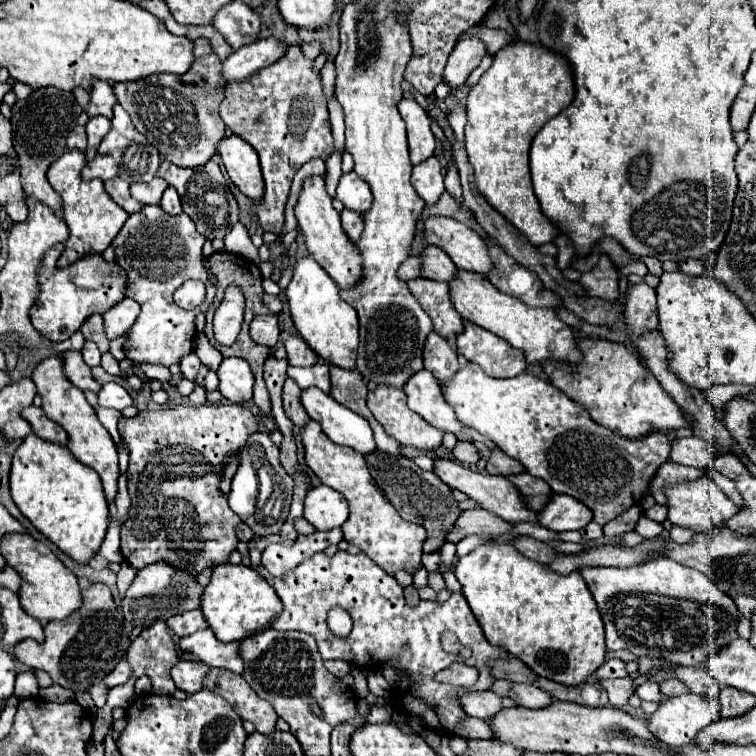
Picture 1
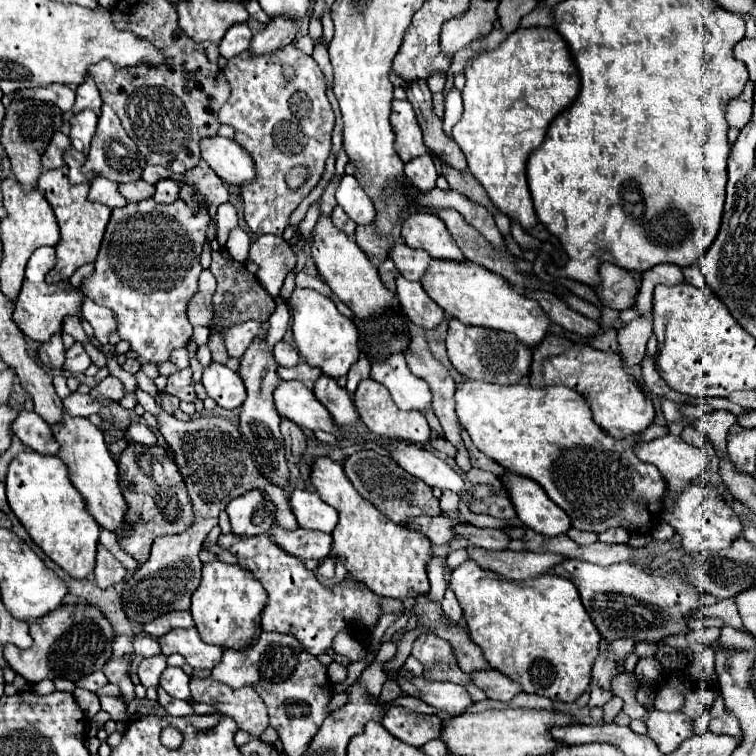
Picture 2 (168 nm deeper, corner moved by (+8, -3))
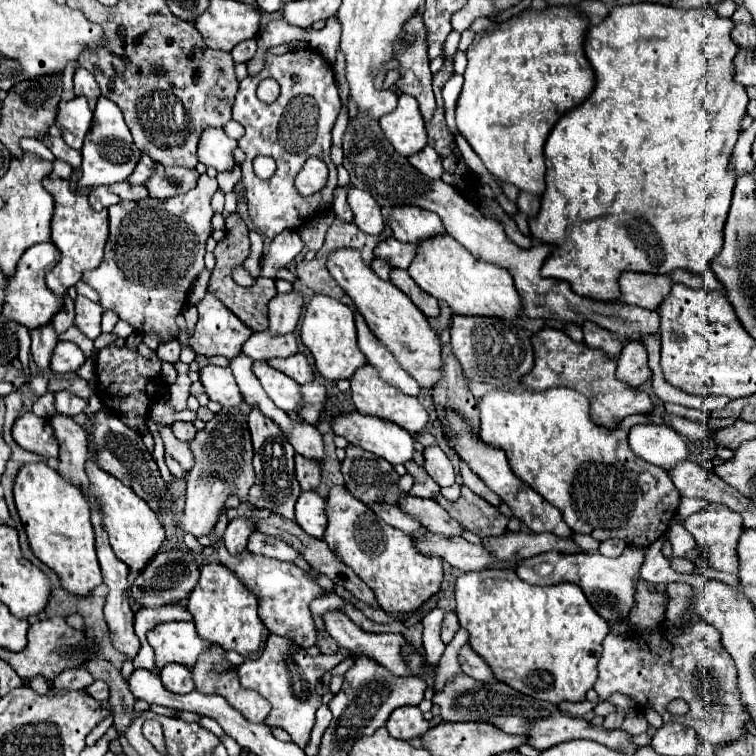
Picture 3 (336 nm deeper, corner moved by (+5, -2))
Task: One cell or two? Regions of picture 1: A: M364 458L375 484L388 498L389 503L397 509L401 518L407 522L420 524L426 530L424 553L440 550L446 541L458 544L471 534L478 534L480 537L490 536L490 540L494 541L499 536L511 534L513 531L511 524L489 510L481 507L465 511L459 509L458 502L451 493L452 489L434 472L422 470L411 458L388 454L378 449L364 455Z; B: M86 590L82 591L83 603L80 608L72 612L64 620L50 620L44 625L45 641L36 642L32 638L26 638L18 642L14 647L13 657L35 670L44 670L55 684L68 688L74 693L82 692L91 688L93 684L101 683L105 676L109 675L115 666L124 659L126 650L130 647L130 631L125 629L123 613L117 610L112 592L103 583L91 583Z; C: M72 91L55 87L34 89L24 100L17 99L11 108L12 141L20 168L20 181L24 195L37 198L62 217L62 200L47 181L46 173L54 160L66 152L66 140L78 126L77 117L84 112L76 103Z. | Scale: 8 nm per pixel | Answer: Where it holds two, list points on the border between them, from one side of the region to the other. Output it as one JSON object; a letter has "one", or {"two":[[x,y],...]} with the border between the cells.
{"A":{"two":[[462,511],[448,529],[445,536],[446,540]]},"B":"one","C":"one"}

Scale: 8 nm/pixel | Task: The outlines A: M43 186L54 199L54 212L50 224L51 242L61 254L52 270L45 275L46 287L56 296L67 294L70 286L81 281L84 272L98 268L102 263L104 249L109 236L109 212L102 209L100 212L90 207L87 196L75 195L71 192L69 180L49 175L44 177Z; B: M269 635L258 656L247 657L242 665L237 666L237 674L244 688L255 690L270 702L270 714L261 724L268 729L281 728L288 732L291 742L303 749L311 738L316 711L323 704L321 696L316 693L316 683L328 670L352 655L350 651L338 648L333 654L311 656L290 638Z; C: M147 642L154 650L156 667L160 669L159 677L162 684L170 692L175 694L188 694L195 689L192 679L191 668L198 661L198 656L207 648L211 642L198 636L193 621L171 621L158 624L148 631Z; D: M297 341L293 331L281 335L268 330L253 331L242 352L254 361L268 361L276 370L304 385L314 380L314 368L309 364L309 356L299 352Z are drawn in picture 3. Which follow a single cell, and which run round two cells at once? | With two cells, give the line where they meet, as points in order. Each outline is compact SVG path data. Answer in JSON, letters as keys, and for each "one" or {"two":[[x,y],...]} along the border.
{"A":"one","B":"one","C":{"two":[[160,669],[170,662],[183,664],[190,669]]},"D":{"two":[[298,351],[286,357],[275,356],[267,360]]}}

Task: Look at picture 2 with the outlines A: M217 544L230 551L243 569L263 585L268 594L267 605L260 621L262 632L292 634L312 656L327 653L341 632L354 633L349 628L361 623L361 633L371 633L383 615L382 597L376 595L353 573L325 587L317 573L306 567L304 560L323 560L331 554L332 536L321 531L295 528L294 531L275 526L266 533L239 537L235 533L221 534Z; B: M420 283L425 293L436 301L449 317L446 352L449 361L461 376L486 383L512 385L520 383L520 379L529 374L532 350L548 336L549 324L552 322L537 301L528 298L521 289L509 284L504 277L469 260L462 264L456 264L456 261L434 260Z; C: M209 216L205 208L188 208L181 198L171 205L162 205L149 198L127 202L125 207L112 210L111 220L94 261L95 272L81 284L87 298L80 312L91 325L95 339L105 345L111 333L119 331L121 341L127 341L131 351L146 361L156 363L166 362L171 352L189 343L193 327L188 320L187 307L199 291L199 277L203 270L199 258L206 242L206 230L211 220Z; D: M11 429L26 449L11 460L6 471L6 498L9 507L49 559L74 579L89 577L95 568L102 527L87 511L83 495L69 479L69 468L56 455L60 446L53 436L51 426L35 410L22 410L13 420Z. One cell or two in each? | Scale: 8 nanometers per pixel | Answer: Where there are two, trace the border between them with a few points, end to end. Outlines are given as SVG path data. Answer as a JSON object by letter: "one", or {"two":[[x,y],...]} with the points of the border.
{"A":{"two":[[272,530],[271,535],[280,546],[291,554],[304,559]]},"B":{"two":[[449,318],[457,318],[465,324],[484,326],[511,333],[531,350]]},"C":{"two":[[87,298],[98,304],[103,304],[112,310],[117,317],[117,330]]},"D":{"two":[[26,448],[43,454],[55,455]]}}

